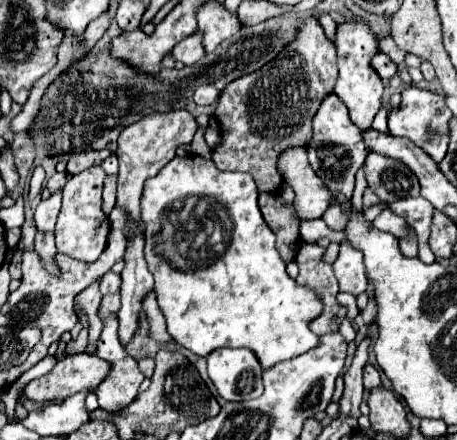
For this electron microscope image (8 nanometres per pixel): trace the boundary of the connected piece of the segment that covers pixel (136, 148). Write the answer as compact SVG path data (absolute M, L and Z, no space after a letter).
M174 110L168 114L150 114L142 118L138 124L132 124L126 130L122 130L118 138L118 152L116 152L120 160L116 204L128 210L134 220L140 218L140 196L142 196L144 182L154 174L158 174L158 170L162 170L162 166L166 166L166 162L170 162L176 156L176 148L180 144L190 144L196 130L198 124L194 116L186 110Z

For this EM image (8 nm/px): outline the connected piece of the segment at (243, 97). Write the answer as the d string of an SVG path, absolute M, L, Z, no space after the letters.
M306 18L298 38L280 56L258 72L230 82L216 104L214 118L220 124L222 142L212 152L218 170L240 170L254 176L258 192L276 194L282 186L278 156L292 146L306 146L312 134L312 118L326 94L332 94L338 78L336 48L314 18Z

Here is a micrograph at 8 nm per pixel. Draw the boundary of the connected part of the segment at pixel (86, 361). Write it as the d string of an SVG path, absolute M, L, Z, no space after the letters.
M74 354L56 362L56 366L32 380L24 388L24 396L30 402L46 404L52 400L66 400L68 396L98 386L110 370L110 364L98 356Z

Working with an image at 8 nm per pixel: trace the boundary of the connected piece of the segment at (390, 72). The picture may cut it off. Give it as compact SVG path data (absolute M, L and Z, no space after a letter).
M378 52L378 54L374 54L374 58L370 60L370 66L374 66L374 70L378 72L378 76L382 78L382 80L388 80L388 78L392 78L394 74L396 74L396 64L386 56L386 54L382 54L382 52Z

